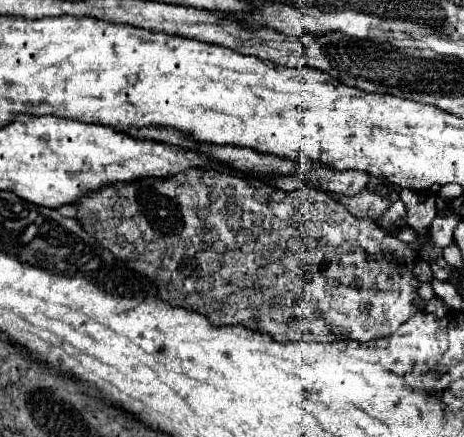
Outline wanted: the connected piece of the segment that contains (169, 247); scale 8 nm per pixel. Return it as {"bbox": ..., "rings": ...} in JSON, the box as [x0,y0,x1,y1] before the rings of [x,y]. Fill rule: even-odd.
{"bbox":[76,169,420,343],"rings":[[[192,169],[188,173],[182,173],[170,179],[140,179],[126,185],[112,185],[98,193],[90,193],[82,197],[76,207],[78,207],[76,219],[82,223],[82,227],[92,237],[96,237],[96,241],[102,247],[110,249],[118,259],[128,263],[134,271],[154,281],[158,287],[160,299],[172,303],[174,307],[184,307],[200,315],[206,315],[212,325],[244,325],[254,331],[268,333],[278,341],[316,341],[316,343],[330,343],[338,339],[370,341],[374,337],[384,337],[386,333],[394,333],[394,329],[398,329],[398,325],[402,325],[402,321],[406,321],[410,313],[418,311],[418,307],[414,305],[414,299],[418,299],[416,287],[420,281],[414,279],[412,275],[412,269],[416,265],[416,255],[412,253],[410,245],[388,235],[382,227],[374,225],[374,221],[350,217],[350,213],[346,213],[346,209],[342,209],[342,205],[338,205],[328,193],[308,185],[298,191],[286,193],[286,191],[274,189],[268,183],[260,183],[258,179]],[[366,267],[376,267],[376,271],[372,273]]]}

